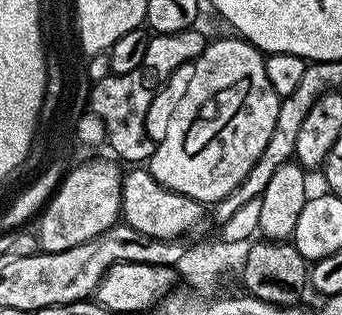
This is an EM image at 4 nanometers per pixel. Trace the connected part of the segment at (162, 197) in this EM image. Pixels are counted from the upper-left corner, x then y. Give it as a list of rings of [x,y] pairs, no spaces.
[[[135,166],[123,175],[120,188],[122,221],[148,237],[160,240],[178,239],[195,227],[203,218],[204,205],[162,186],[147,168]]]

